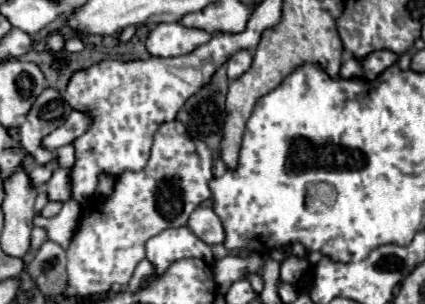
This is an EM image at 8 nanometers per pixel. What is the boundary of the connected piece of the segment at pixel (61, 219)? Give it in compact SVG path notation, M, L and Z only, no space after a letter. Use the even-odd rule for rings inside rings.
M66 200L64 208L60 210L60 214L56 214L54 218L44 218L40 212L34 216L34 226L38 228L48 228L48 238L52 242L58 242L62 248L68 248L76 224L78 224L78 214L80 214L80 204L76 200Z

